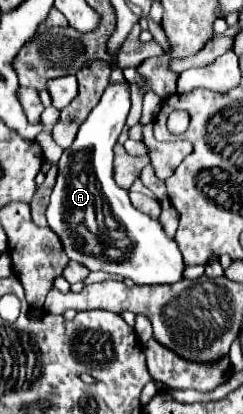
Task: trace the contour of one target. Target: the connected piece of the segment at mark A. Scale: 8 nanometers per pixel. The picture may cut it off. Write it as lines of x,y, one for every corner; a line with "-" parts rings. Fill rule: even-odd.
127,82
117,86
107,86
101,102
89,112
85,122
79,126
75,142
63,150
59,160
57,180
51,192
51,200
47,206
47,224
59,236
65,254
69,260
75,260
89,270
103,270
109,274
121,274
125,278
135,280
137,284
173,284
183,278
183,256
179,252
177,242
167,238
161,224
147,214
139,212
131,200
129,192
119,188
113,178
113,146
125,126
125,118
129,114
129,88

